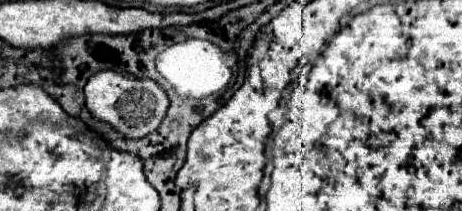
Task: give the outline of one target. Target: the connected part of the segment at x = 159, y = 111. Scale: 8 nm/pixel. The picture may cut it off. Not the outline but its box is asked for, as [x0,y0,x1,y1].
[84,70,170,140]

